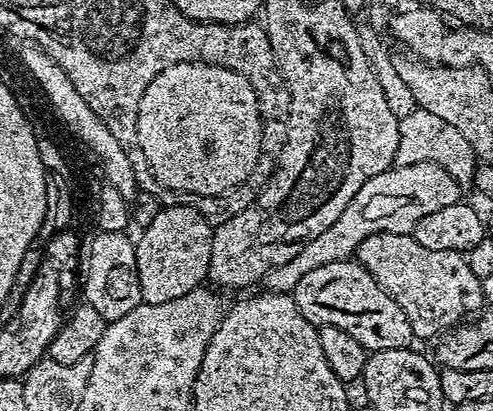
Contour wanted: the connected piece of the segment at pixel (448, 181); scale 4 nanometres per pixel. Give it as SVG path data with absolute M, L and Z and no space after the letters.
M416 164L403 167L391 166L387 172L376 174L360 186L360 194L348 202L344 214L320 234L292 262L284 262L271 270L264 281L265 287L272 292L281 294L293 293L294 288L304 278L304 274L312 274L320 266L328 266L332 262L351 259L357 253L360 242L366 238L381 232L392 234L413 233L416 222L435 210L444 210L444 206L452 206L459 203L460 187L439 165Z

